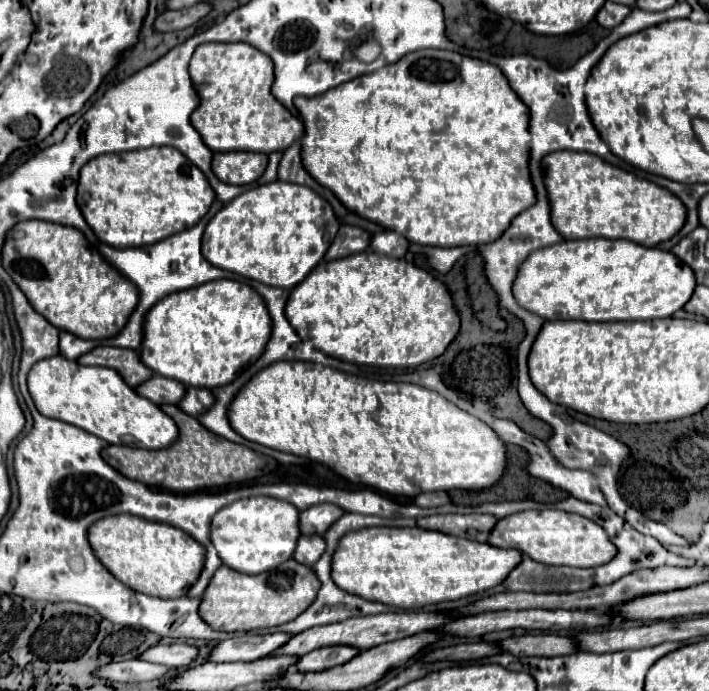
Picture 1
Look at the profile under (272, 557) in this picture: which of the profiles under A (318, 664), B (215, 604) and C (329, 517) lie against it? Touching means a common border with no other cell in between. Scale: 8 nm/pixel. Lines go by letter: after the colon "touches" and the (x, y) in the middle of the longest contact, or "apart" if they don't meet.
A: apart
B: touches (255, 574)
C: touches (298, 523)

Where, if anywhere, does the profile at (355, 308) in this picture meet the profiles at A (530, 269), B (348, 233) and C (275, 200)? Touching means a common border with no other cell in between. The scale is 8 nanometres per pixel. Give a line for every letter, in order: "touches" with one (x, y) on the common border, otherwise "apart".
A: apart
B: touches (344, 256)
C: touches (306, 275)

